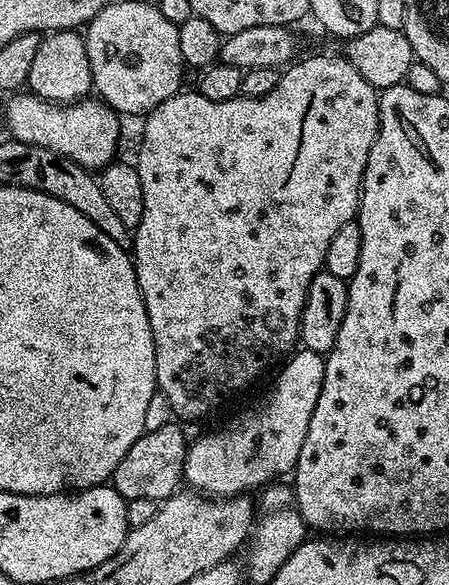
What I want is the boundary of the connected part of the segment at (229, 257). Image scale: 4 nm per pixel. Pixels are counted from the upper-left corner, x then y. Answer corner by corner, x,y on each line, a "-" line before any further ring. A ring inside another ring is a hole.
316,54
313,58
302,58
293,61
281,73
276,87
261,98
241,96
234,100
206,100
206,96
198,92
181,92
158,104
158,108
143,119
144,135
140,138
140,151
134,157
138,180
142,180
142,220
134,231
134,265
154,336
156,388
166,396
166,400
170,400
173,415
185,423
196,422
211,410
218,409
220,390
232,394
235,390
254,385
267,372
268,362
275,358
283,359
297,349
300,317
310,280
324,269
330,239
336,235
338,228
342,228
342,224
357,217
360,208
360,186
364,183
366,160
370,156
370,148
374,148
380,127
378,91
362,80
358,68
351,66
343,56
331,58
328,54

